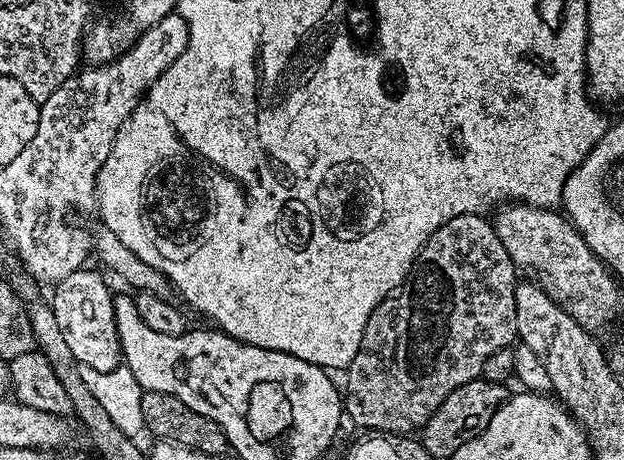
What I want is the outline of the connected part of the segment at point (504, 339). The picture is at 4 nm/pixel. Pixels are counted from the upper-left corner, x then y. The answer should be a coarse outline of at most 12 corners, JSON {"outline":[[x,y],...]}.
{"outline":[[449,219],[377,306],[345,413],[411,435],[517,341],[517,267]]}

